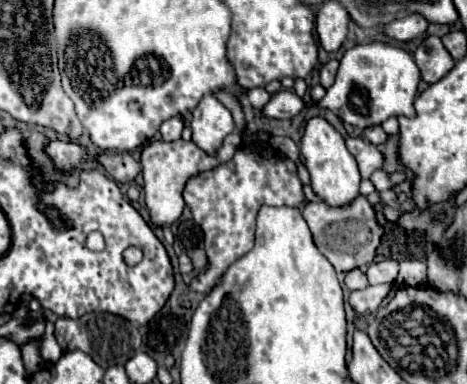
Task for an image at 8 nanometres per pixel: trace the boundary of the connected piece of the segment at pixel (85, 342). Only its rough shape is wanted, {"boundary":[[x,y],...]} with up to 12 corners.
{"boundary":[[114,314],[60,318],[64,352],[102,368],[126,364],[136,324]]}

